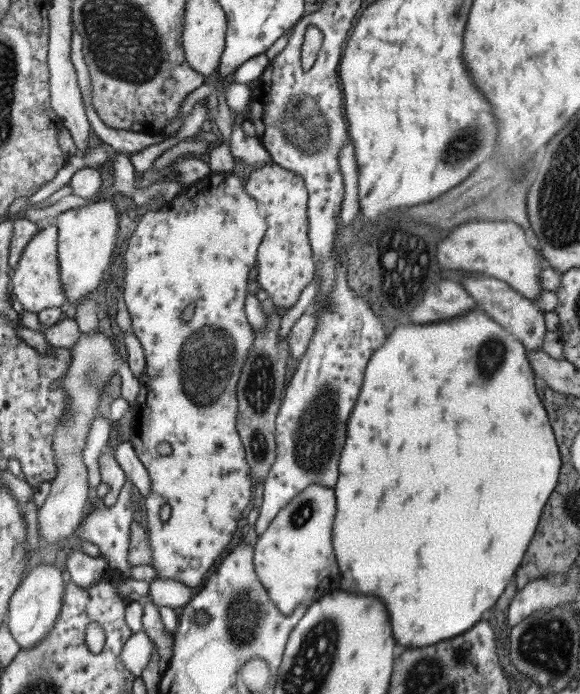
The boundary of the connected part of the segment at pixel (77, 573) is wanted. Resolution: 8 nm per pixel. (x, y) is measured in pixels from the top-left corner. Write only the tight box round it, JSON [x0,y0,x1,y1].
[66,547,108,588]

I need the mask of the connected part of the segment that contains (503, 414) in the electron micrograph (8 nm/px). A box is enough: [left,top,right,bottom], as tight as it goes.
[332,308,561,648]

